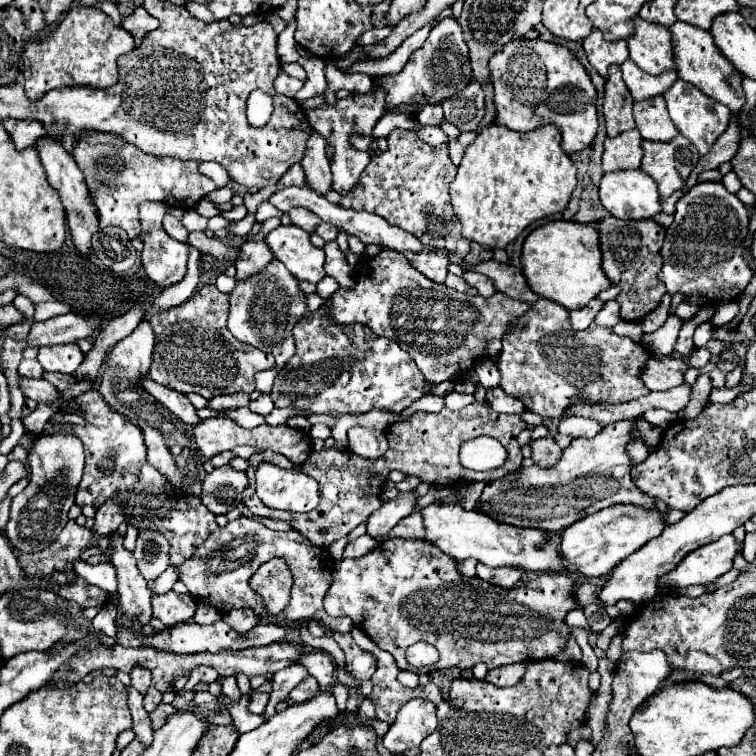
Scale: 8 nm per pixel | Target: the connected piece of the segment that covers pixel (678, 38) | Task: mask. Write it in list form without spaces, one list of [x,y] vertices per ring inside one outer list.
[[[676,22],[670,28],[670,32],[672,32],[678,78],[684,82],[690,82],[698,90],[702,90],[706,96],[728,106],[728,110],[736,114],[746,102],[744,90],[742,90],[742,74],[734,66],[730,66],[730,62],[726,62],[726,56],[718,50],[718,46],[714,46],[712,34],[706,30],[698,30],[694,26],[686,26],[684,22]]]

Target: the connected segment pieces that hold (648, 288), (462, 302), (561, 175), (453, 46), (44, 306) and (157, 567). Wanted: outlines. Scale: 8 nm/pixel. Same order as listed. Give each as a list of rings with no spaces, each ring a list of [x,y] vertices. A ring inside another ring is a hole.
[[[606,216],[606,220],[598,222],[596,228],[600,230],[600,244],[602,244],[602,266],[606,276],[622,288],[616,302],[620,304],[620,316],[624,320],[642,320],[646,314],[650,314],[662,300],[666,286],[660,282],[658,272],[662,268],[662,244],[666,230],[650,222],[622,222],[618,218]]]
[[[382,250],[376,258],[366,260],[366,266],[358,270],[354,290],[340,288],[330,298],[330,314],[338,324],[362,324],[368,326],[376,336],[386,336],[390,330],[390,338],[398,342],[402,350],[406,350],[418,368],[424,372],[426,380],[432,384],[440,384],[446,380],[456,380],[468,374],[476,360],[496,358],[502,352],[502,338],[510,330],[510,326],[530,310],[528,304],[506,298],[506,294],[496,292],[492,298],[470,296],[458,290],[452,290],[444,284],[430,282],[424,274],[414,270],[400,252]]]
[[[492,124],[484,128],[476,140],[466,148],[464,160],[458,166],[456,180],[450,184],[454,216],[462,224],[462,234],[470,242],[478,242],[484,250],[506,248],[532,222],[550,214],[562,212],[576,188],[576,168],[560,148],[560,134],[556,126],[548,124],[530,132],[514,132]]]
[[[444,18],[438,22],[432,30],[430,36],[426,38],[424,46],[416,50],[410,56],[412,64],[406,64],[402,72],[398,74],[386,74],[386,76],[376,76],[374,86],[384,88],[386,92],[386,108],[394,110],[402,104],[418,104],[426,100],[428,104],[442,104],[448,98],[454,98],[458,92],[466,88],[466,84],[472,80],[472,68],[468,62],[468,46],[462,36],[462,28],[454,18]]]
[[[47,301],[35,304],[34,322],[43,322],[58,315],[70,313],[72,309],[67,304],[58,301]]]
[[[142,530],[142,534],[138,534],[134,556],[138,560],[138,568],[142,576],[148,582],[156,580],[170,566],[168,550],[170,550],[170,544],[166,542],[166,538],[162,538],[162,534],[152,530]]]

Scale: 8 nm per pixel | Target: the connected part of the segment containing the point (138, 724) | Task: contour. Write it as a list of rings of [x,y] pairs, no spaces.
[[[128,688],[128,706],[130,706],[130,712],[132,712],[132,730],[136,734],[136,738],[144,744],[144,748],[150,746],[152,742],[152,728],[150,728],[150,718],[148,718],[148,712],[144,710],[142,706],[142,694],[138,694],[138,690],[134,688]]]

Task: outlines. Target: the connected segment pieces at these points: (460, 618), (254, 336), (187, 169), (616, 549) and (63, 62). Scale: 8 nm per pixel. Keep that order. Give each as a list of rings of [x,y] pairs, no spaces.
[[[390,538],[380,542],[370,554],[354,560],[342,560],[334,570],[334,582],[324,598],[324,610],[328,616],[348,616],[354,620],[354,626],[364,630],[382,650],[388,650],[396,666],[400,670],[420,672],[418,668],[406,662],[406,648],[416,642],[428,642],[438,648],[440,660],[430,666],[422,668],[422,674],[430,674],[434,670],[446,668],[460,668],[472,670],[476,664],[486,664],[488,670],[516,664],[516,662],[534,662],[556,658],[570,638],[570,628],[566,626],[564,618],[570,610],[578,608],[574,600],[574,590],[578,582],[566,574],[546,574],[542,572],[536,580],[520,584],[510,592],[492,586],[478,576],[466,578],[456,570],[456,560],[446,556],[434,544],[426,540],[404,540],[404,538]]]
[[[274,258],[266,268],[262,268],[258,274],[238,280],[236,286],[230,292],[230,314],[228,314],[228,330],[246,344],[252,344],[264,352],[274,354],[276,366],[264,372],[256,374],[256,388],[262,394],[270,394],[272,382],[286,366],[286,362],[294,356],[294,336],[292,328],[294,324],[308,312],[306,308],[306,296],[298,286],[298,280],[286,270],[286,266]]]
[[[86,132],[72,152],[76,164],[86,176],[88,190],[98,208],[100,228],[120,226],[126,230],[128,238],[138,238],[138,206],[146,200],[164,202],[166,206],[190,210],[204,196],[216,190],[216,184],[198,172],[198,162],[178,160],[178,158],[160,158],[144,154],[136,146],[122,142],[122,138],[102,132]]]
[[[610,506],[598,514],[590,514],[562,532],[560,554],[566,560],[570,572],[580,572],[588,578],[608,576],[618,562],[642,548],[648,540],[656,538],[664,530],[664,520],[656,510],[646,510],[640,506]]]
[[[76,6],[58,28],[42,42],[28,42],[24,48],[24,90],[30,100],[40,100],[46,92],[64,86],[90,86],[108,88],[118,82],[116,58],[134,50],[134,38],[130,32],[114,26],[112,18],[100,8]]]

